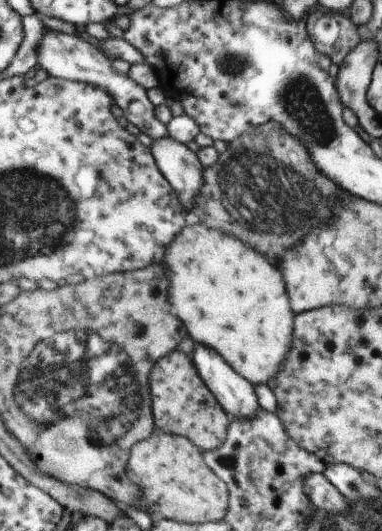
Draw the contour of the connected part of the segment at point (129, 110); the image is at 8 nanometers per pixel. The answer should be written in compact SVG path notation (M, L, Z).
M48 30L37 47L37 63L49 76L63 80L91 83L106 88L115 99L115 104L123 111L123 116L136 125L153 140L161 140L169 135L168 125L159 120L156 107L148 99L146 88L135 82L129 75L122 75L112 67L113 61L86 39L74 34Z

